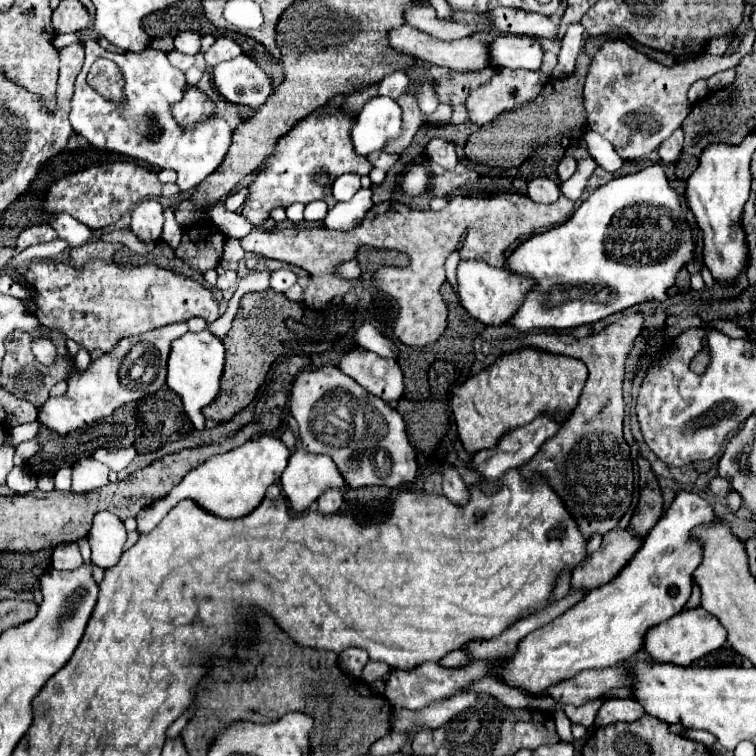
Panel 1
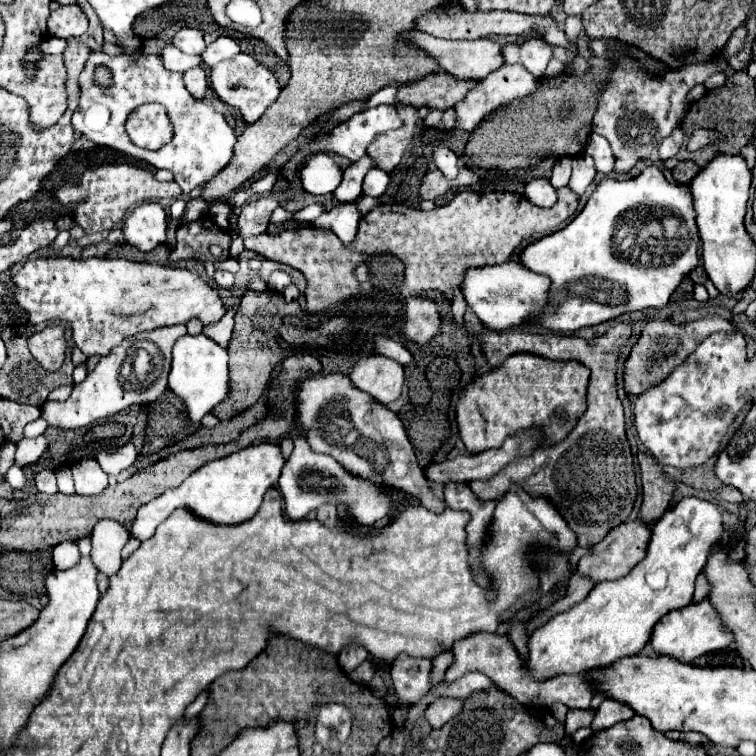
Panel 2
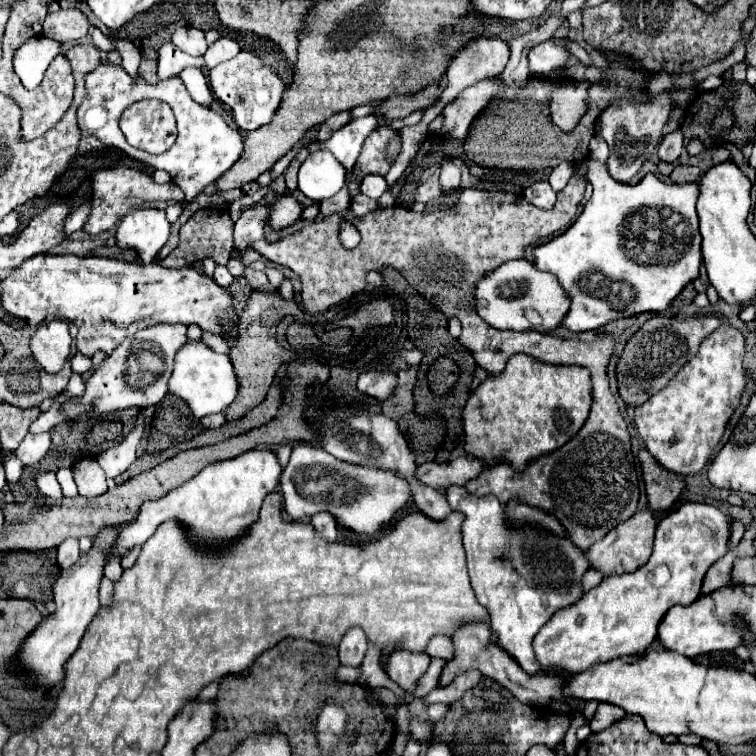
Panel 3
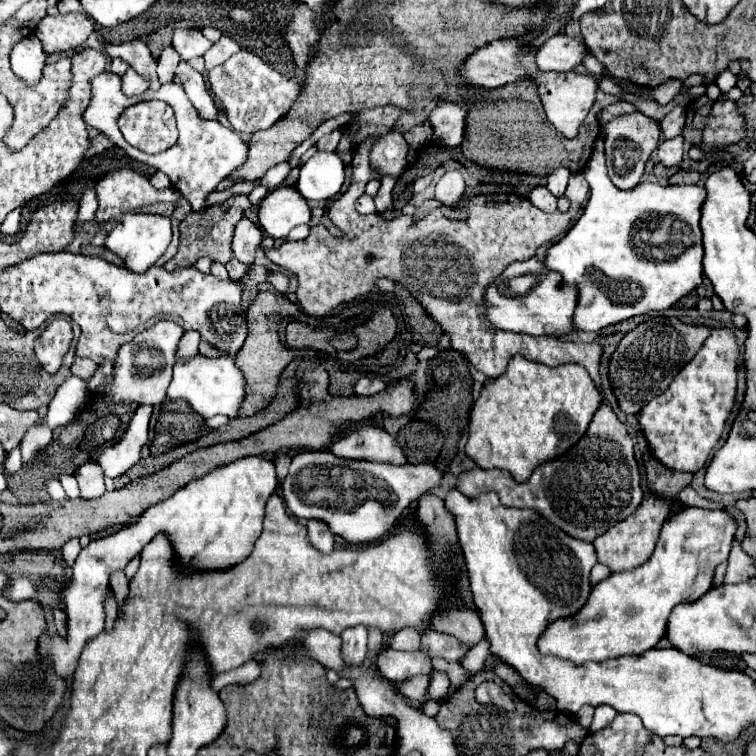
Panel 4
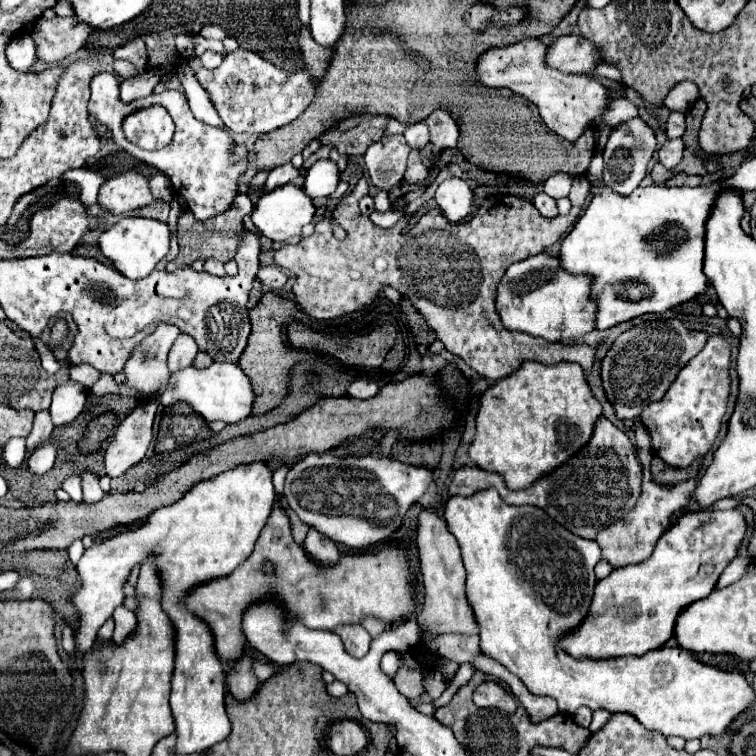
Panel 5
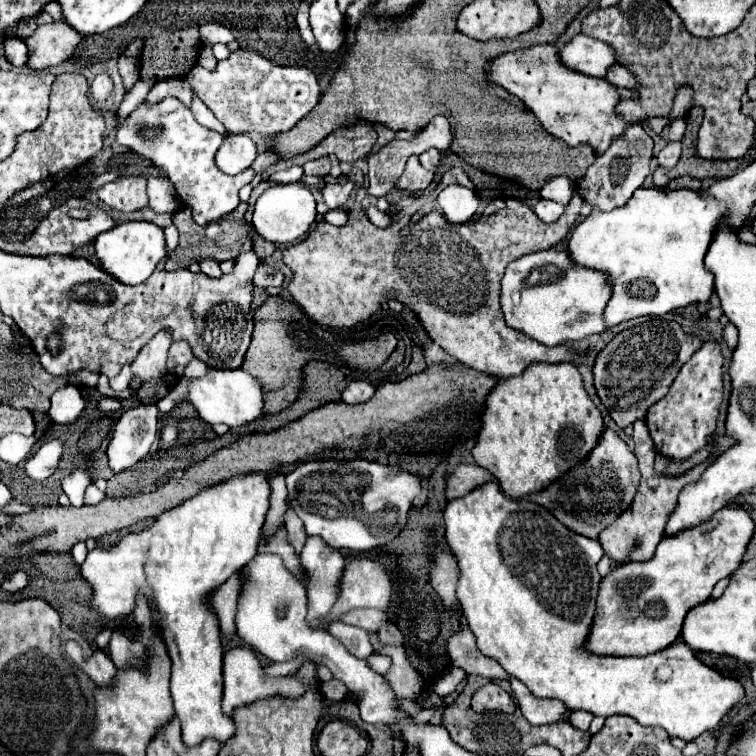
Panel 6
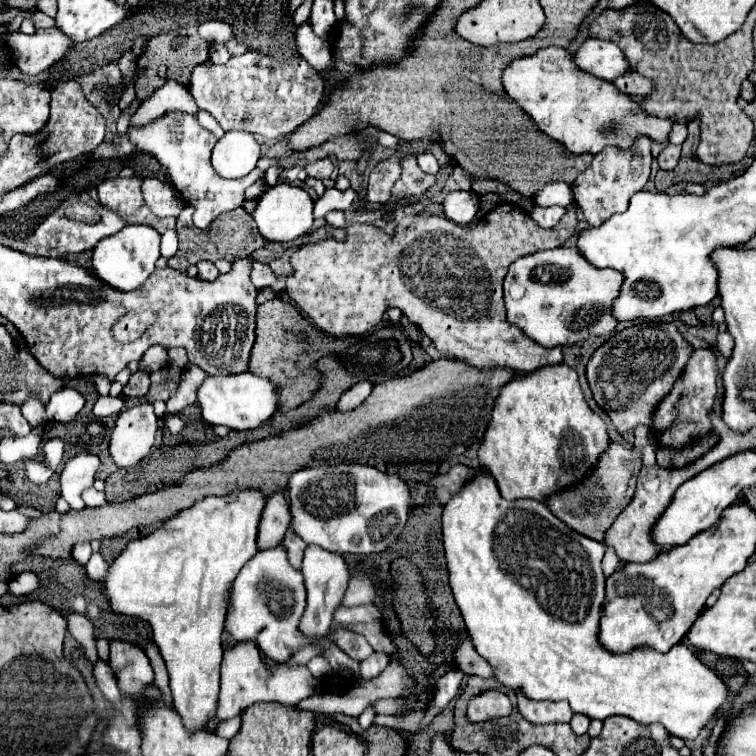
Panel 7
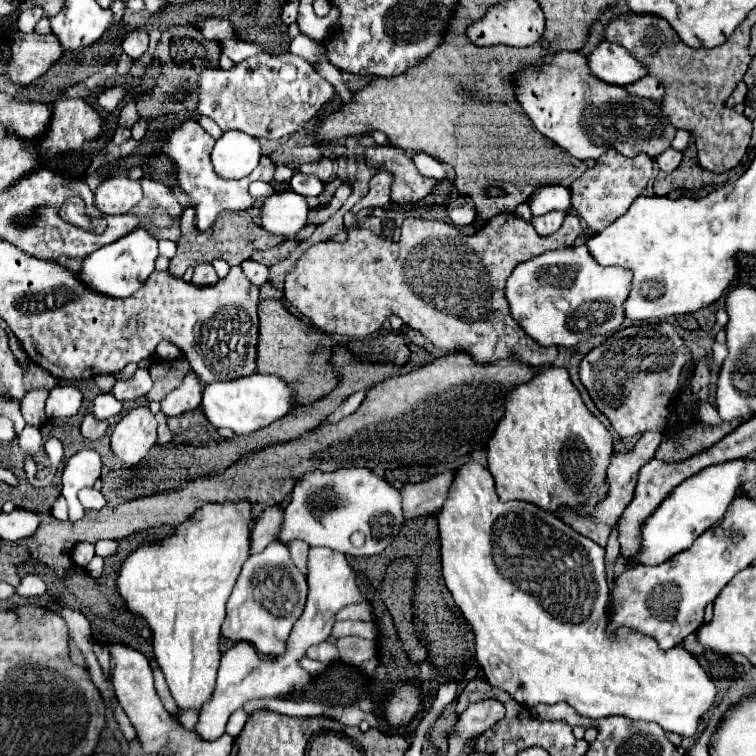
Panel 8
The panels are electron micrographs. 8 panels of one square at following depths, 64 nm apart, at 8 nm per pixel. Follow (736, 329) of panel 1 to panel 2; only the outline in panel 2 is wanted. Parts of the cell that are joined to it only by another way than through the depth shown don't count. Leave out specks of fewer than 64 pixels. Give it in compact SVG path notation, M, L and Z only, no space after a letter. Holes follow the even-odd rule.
M706 316L700 318L696 322L690 322L686 326L678 326L672 324L670 320L650 320L644 328L644 332L640 334L638 342L634 344L630 358L626 360L626 368L624 368L624 388L630 394L640 394L646 388L658 384L660 380L664 380L672 368L676 368L678 364L682 364L686 360L688 354L694 352L696 344L702 342L706 336L710 336L712 332L738 332L738 328L720 318L720 316Z

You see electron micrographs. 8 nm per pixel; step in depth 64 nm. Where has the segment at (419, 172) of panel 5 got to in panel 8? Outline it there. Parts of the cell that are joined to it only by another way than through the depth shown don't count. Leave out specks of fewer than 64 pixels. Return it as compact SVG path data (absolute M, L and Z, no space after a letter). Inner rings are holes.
M389 144L380 148L368 148L366 160L376 170L394 172L394 182L392 182L394 202L418 202L420 198L430 194L432 188L436 186L434 178L426 178L416 170L410 156L402 154L400 150L392 148Z

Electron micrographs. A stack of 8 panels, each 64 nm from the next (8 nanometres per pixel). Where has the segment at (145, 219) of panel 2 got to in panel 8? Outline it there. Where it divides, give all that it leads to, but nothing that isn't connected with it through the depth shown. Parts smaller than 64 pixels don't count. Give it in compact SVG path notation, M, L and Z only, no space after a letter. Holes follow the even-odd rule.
M134 228L128 236L122 236L120 240L100 246L96 252L92 252L84 260L84 266L78 272L78 276L80 276L80 280L84 280L84 284L88 284L96 292L102 292L106 296L128 298L154 272L156 258L158 258L158 238L154 234L150 234L146 228Z

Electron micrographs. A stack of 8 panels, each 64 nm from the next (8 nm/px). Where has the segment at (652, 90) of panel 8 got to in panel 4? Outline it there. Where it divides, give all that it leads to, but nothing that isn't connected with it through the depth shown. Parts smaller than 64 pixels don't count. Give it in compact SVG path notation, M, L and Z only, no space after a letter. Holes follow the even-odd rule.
M590 52L584 54L584 66L586 66L586 70L588 70L592 76L600 76L600 74L604 74L604 66L602 66Z

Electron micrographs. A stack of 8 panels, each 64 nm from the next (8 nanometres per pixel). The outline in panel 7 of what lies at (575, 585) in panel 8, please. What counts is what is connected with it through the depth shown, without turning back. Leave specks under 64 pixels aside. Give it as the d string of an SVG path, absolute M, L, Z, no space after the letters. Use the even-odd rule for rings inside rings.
M492 476L474 478L456 496L452 496L452 500L444 506L442 540L444 540L450 588L452 588L452 594L454 594L454 600L456 600L460 612L464 614L464 622L466 622L466 628L470 632L470 638L472 638L474 646L478 644L478 654L484 656L492 664L492 668L496 672L496 680L500 684L504 684L506 688L510 688L510 690L522 688L524 694L532 700L552 700L552 702L566 700L576 714L586 714L586 716L598 718L598 720L604 720L604 718L614 716L614 714L622 714L622 716L628 716L640 724L660 722L672 736L678 736L682 740L694 740L700 734L700 730L714 718L714 714L720 710L720 706L732 698L730 688L720 680L720 676L714 674L708 666L704 666L686 644L676 644L666 654L658 654L650 648L636 648L634 652L628 652L628 654L612 654L600 646L600 642L598 642L598 618L600 618L600 604L604 600L604 580L606 580L602 570L600 570L600 562L602 562L602 556L606 552L606 546L602 542L586 538L582 534L574 532L572 528L568 528L542 502L536 502L536 500L522 500L522 502L504 500L500 496L496 480Z

